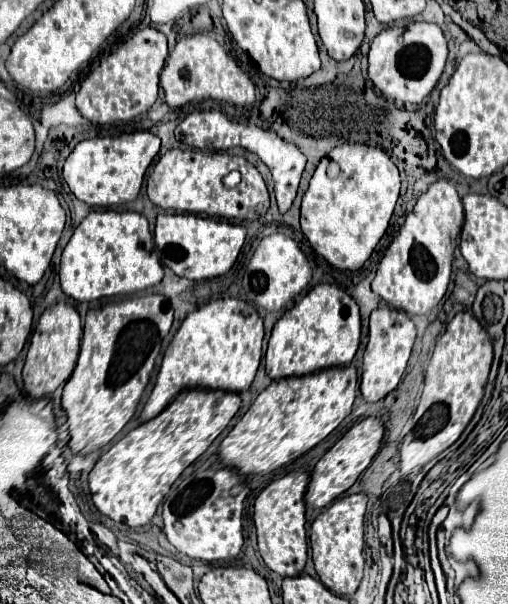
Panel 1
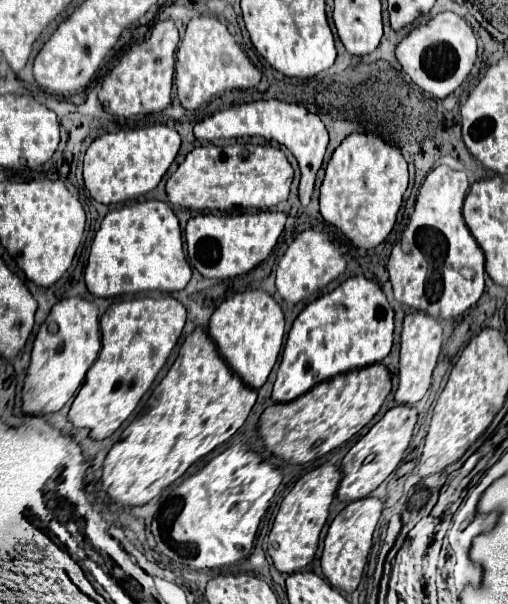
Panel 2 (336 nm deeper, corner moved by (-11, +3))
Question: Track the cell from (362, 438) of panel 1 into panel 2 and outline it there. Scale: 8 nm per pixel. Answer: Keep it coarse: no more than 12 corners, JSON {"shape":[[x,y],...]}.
{"shape":[[396,405],[346,453],[340,501],[368,497],[398,467],[418,413]]}

